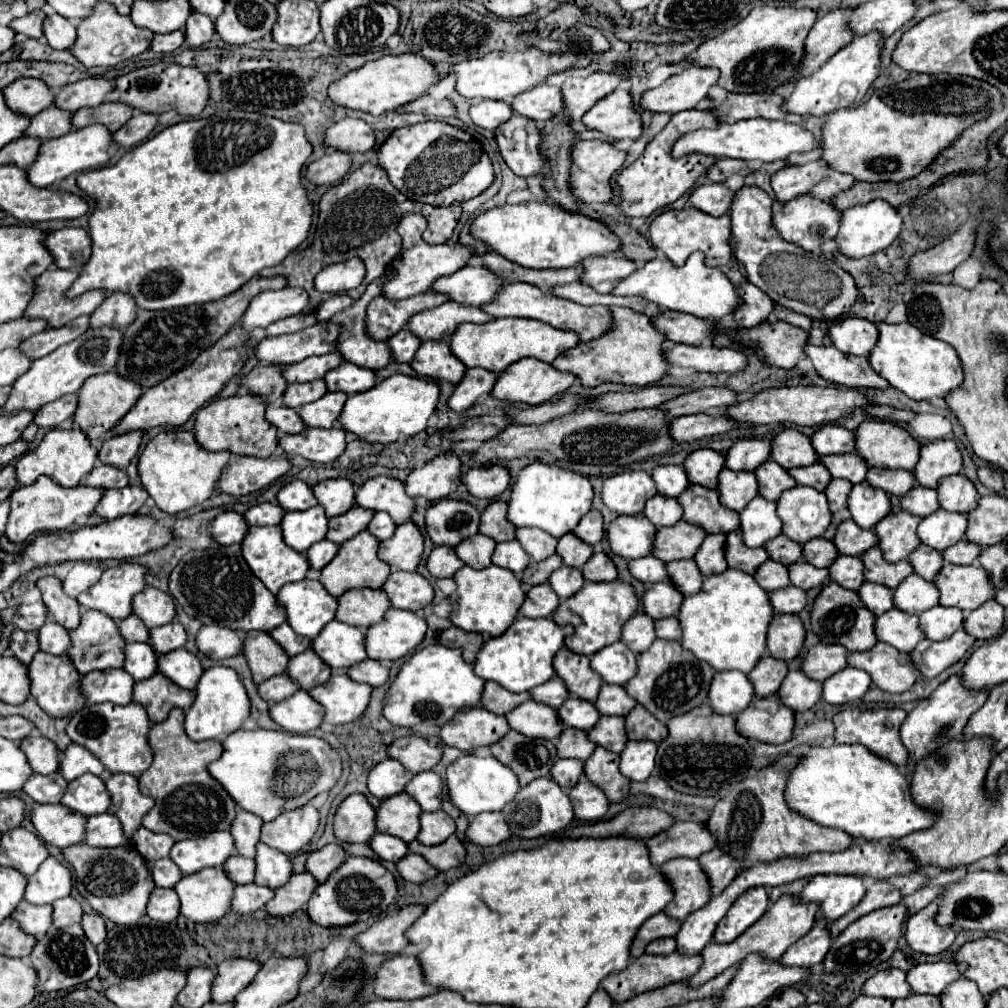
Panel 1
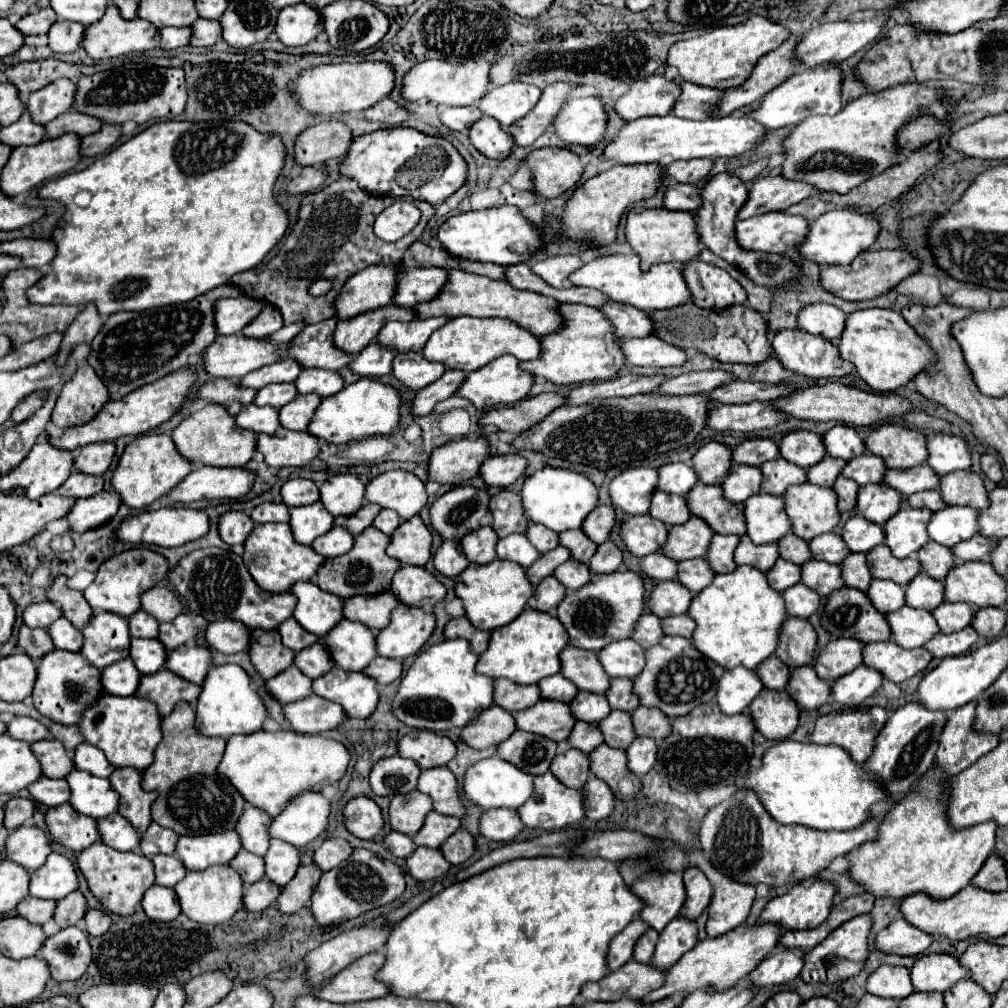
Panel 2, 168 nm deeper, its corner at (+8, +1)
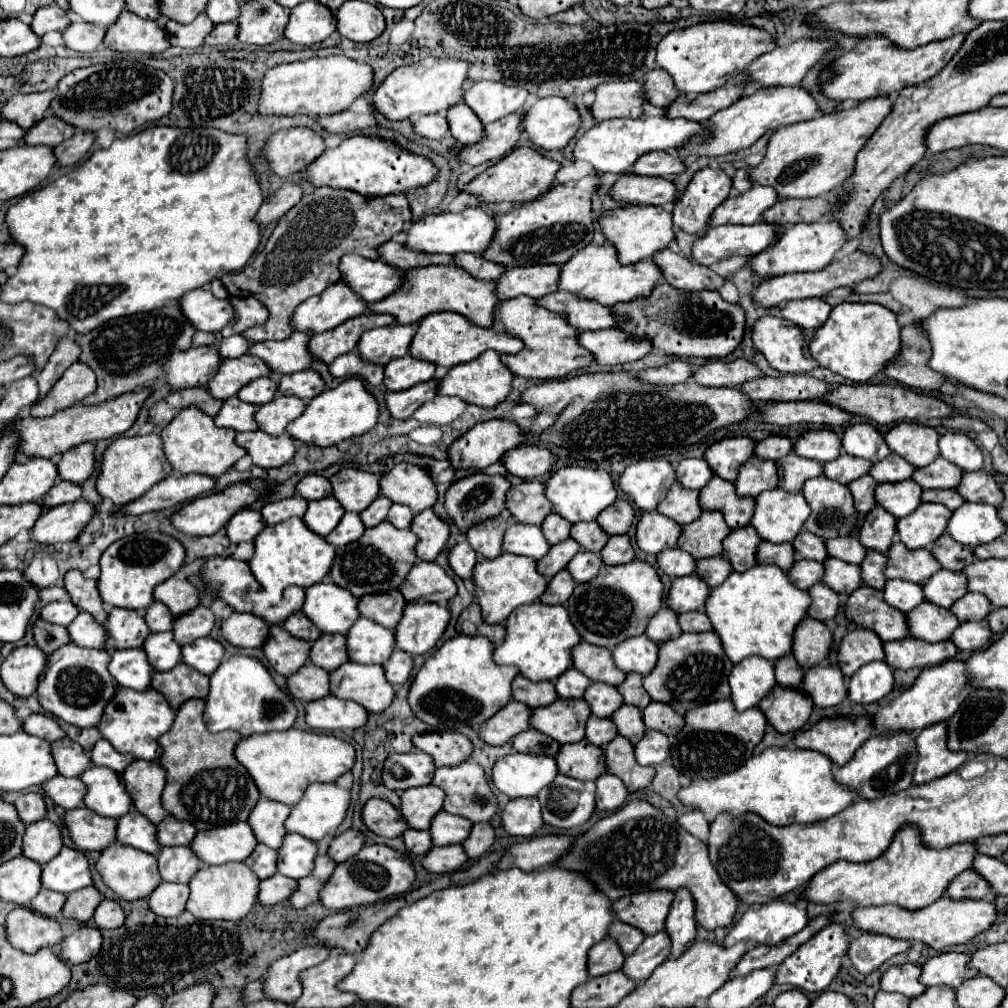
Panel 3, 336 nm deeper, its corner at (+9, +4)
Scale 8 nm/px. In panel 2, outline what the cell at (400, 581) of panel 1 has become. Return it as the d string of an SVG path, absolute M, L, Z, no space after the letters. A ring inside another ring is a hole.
M403 565L391 579L391 591L399 603L409 607L431 609L437 601L445 597L445 587L423 567ZM407 601L427 601L427 603L407 603Z

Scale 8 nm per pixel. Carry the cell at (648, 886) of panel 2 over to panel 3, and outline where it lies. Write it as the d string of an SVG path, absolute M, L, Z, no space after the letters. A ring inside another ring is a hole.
M646 890L616 900L612 904L612 914L616 920L642 930L646 936L652 936L664 930L664 920L668 916L672 900L672 892Z

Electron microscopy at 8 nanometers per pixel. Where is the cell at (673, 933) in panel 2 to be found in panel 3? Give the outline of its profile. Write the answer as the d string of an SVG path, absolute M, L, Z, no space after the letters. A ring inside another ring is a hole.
M658 932L656 936L646 936L644 942L636 948L636 952L624 958L622 972L630 980L644 982L646 978L650 978L656 966L668 960L668 952L670 952L670 940L666 932Z

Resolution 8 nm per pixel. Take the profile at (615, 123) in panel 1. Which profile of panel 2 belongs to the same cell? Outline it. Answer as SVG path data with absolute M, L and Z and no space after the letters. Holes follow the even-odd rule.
M573 97L567 99L563 109L559 111L553 129L567 145L595 145L603 139L607 121L609 117L599 97Z

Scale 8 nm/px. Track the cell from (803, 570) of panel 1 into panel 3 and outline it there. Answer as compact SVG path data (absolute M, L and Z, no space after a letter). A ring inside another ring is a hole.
M828 558L824 562L824 584L834 588L838 594L842 596L850 596L858 586L862 586L862 572L860 566L836 560L836 558Z

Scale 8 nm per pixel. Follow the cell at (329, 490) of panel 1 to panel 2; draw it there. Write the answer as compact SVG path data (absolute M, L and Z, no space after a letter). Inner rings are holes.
M341 473L327 477L327 481L319 487L319 491L321 491L321 503L333 517L353 515L357 507L363 505L365 485L357 475Z

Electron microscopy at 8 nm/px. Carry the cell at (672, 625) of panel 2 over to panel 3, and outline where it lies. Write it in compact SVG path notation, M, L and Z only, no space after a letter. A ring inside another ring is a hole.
M704 610L680 614L680 626L682 632L712 632L712 622L708 620Z

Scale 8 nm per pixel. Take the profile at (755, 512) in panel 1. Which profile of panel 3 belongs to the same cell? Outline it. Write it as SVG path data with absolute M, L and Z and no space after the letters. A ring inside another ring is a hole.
M774 488L756 498L752 526L768 542L790 542L798 536L808 516L810 508L802 494Z

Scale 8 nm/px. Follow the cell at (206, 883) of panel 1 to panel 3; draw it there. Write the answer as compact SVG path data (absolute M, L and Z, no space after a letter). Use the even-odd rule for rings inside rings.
M230 862L222 866L202 866L190 880L190 900L186 910L200 920L240 920L256 904L260 892L260 878L244 864Z

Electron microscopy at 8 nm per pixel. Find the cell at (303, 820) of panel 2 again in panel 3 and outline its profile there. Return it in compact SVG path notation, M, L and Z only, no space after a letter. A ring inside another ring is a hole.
M316 782L306 788L302 800L292 808L284 826L288 832L302 834L310 840L322 840L342 824L348 806L350 790L336 784Z

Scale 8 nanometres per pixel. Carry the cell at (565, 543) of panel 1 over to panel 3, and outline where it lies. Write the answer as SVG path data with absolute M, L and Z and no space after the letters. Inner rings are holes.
M580 522L572 526L572 534L570 534L576 542L580 542L580 546L588 552L600 552L604 548L604 544L608 542L608 534L596 524L596 522Z

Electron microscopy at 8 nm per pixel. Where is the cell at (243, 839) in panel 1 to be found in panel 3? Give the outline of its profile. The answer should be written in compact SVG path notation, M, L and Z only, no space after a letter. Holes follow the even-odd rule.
M260 798L248 818L248 824L252 826L258 842L278 850L282 844L282 838L286 836L284 820L290 816L290 812L292 812L292 806L288 804Z

